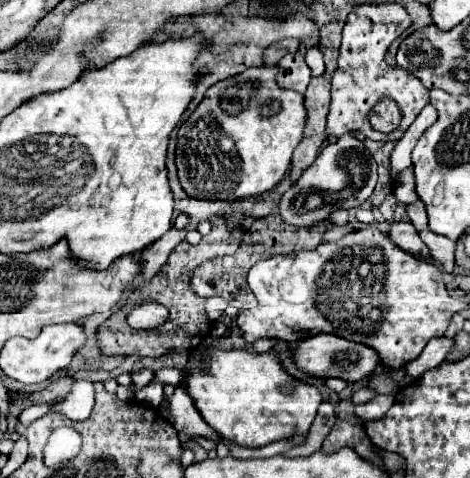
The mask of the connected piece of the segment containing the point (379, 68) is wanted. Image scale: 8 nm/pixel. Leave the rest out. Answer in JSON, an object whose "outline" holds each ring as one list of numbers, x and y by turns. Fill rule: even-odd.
{"outline":[[344,45,340,47,340,57,338,57,338,69,332,75,332,105,328,113,328,135,344,135,350,131,362,131,368,139,374,141,398,141,404,133,406,127,414,121,414,117,424,109,424,105,430,101,428,89,406,69,402,67,390,67,382,59,374,61,360,61,360,45],[384,95,392,97,400,111,402,111,402,121,398,129,392,133,378,133,372,129,368,121,368,111,380,101]]}

